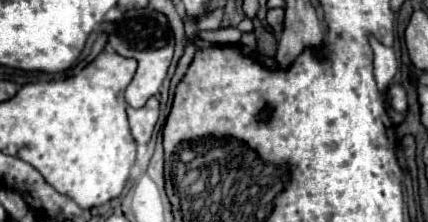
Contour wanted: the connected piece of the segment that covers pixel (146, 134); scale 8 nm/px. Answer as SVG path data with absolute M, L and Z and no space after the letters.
M151 97L145 103L145 107L141 107L141 109L127 107L127 117L129 117L129 127L131 127L133 139L137 143L147 143L151 139L153 127L159 117L159 101L155 97Z

